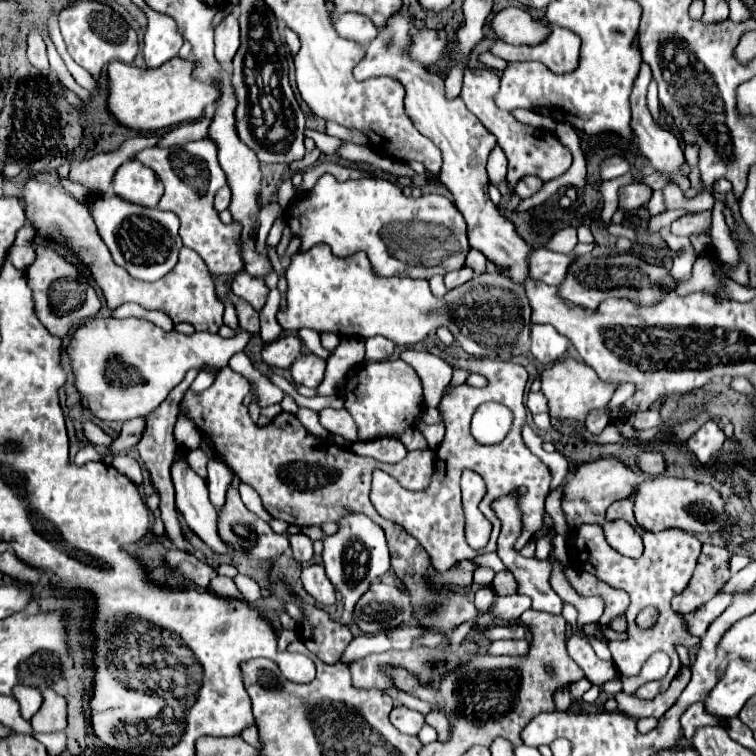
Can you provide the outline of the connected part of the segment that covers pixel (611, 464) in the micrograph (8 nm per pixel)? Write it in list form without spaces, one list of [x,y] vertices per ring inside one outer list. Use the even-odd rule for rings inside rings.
[[[600,458],[594,462],[578,464],[572,480],[568,480],[562,488],[562,512],[566,516],[566,524],[570,532],[582,524],[606,522],[604,514],[608,506],[620,498],[628,498],[630,494],[634,494],[636,482],[638,482],[638,472],[624,466],[616,458]]]

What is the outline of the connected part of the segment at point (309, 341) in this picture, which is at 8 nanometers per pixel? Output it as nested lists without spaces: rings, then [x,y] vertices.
[[[304,328],[304,330],[298,330],[296,334],[300,336],[300,340],[306,344],[306,348],[308,348],[312,354],[316,354],[316,356],[322,358],[322,360],[328,360],[330,352],[322,348],[322,344],[320,344],[320,334],[318,334],[316,330],[308,330],[308,328]]]

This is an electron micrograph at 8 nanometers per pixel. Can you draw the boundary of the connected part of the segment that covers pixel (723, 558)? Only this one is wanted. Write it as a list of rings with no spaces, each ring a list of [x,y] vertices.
[[[704,544],[690,584],[682,594],[672,598],[672,610],[676,610],[678,614],[686,614],[716,596],[722,584],[730,578],[730,554],[732,552],[724,546]]]

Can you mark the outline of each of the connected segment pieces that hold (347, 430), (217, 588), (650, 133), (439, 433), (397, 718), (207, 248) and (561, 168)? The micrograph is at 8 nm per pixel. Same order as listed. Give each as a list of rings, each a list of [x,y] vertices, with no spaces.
[[[324,408],[318,412],[320,416],[320,424],[330,432],[330,434],[338,434],[344,436],[348,442],[356,442],[358,440],[358,432],[356,432],[356,422],[352,422],[352,416],[340,408]]]
[[[216,576],[210,586],[208,586],[210,592],[214,592],[216,596],[232,596],[232,598],[242,598],[240,590],[236,588],[234,580],[232,578],[226,578],[226,576]]]
[[[642,62],[642,68],[640,68],[640,74],[638,74],[638,80],[634,82],[634,88],[632,88],[632,96],[630,96],[630,104],[632,104],[632,128],[634,128],[634,134],[636,134],[636,142],[638,142],[638,148],[640,152],[650,160],[650,164],[656,168],[658,174],[668,174],[668,184],[676,184],[680,186],[680,190],[686,194],[690,190],[690,180],[688,176],[684,176],[682,172],[682,166],[686,164],[686,158],[684,158],[684,150],[680,148],[680,142],[678,138],[670,132],[670,130],[664,130],[660,126],[656,126],[656,122],[652,120],[648,108],[646,108],[646,90],[648,90],[648,84],[650,84],[650,68],[648,64]]]
[[[418,418],[418,420],[416,420],[416,426],[426,432],[426,442],[428,442],[428,444],[440,444],[440,442],[444,440],[444,424],[434,424],[434,426],[430,426],[430,424],[426,424],[426,422],[422,422],[422,420]]]
[[[394,706],[394,710],[390,712],[390,720],[402,734],[418,734],[424,726],[424,716],[406,706]]]
[[[208,138],[196,140],[174,148],[156,148],[156,146],[146,148],[140,154],[136,154],[136,160],[150,166],[156,172],[156,176],[162,180],[164,196],[158,208],[172,210],[180,218],[182,244],[196,250],[212,274],[240,272],[244,266],[236,242],[236,238],[240,236],[240,226],[236,224],[232,228],[222,224],[212,206],[216,190],[226,184],[224,172],[216,162],[216,146],[212,144],[212,140]]]
[[[466,70],[460,98],[464,100],[466,108],[472,114],[476,114],[476,118],[498,138],[498,146],[504,150],[504,154],[508,158],[508,182],[510,182],[510,186],[514,186],[514,182],[524,178],[526,174],[538,176],[542,180],[554,180],[554,178],[562,176],[572,164],[570,150],[556,138],[556,134],[542,130],[542,128],[522,124],[510,112],[500,110],[494,102],[498,88],[500,88],[500,78],[494,72]]]

